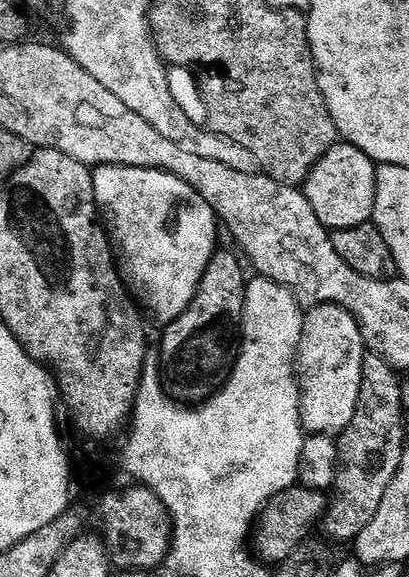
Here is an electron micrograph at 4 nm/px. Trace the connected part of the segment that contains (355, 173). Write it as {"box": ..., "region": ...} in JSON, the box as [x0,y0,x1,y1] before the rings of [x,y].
{"box":[303,143,377,231],"region":[[[338,143],[321,156],[310,171],[308,179],[303,183],[303,192],[311,203],[311,211],[323,223],[326,229],[336,231],[347,227],[359,227],[370,224],[375,203],[375,191],[377,190],[377,165],[359,147],[348,143]]]}

